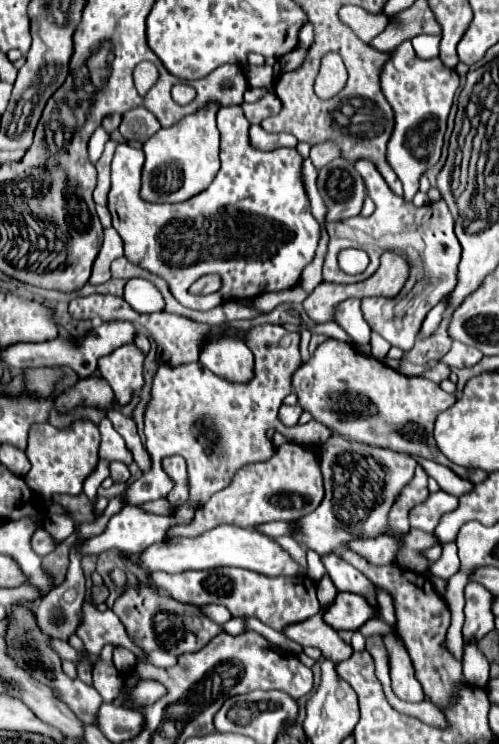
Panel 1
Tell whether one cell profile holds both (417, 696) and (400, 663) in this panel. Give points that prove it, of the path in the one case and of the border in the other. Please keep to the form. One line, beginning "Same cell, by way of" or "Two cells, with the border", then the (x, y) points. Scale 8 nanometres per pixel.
Same cell, by way of (406, 681)

